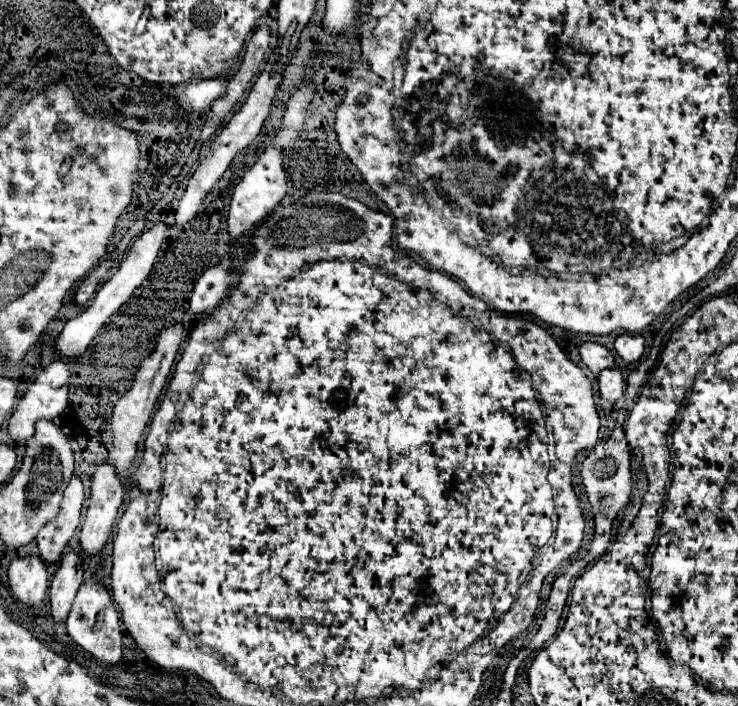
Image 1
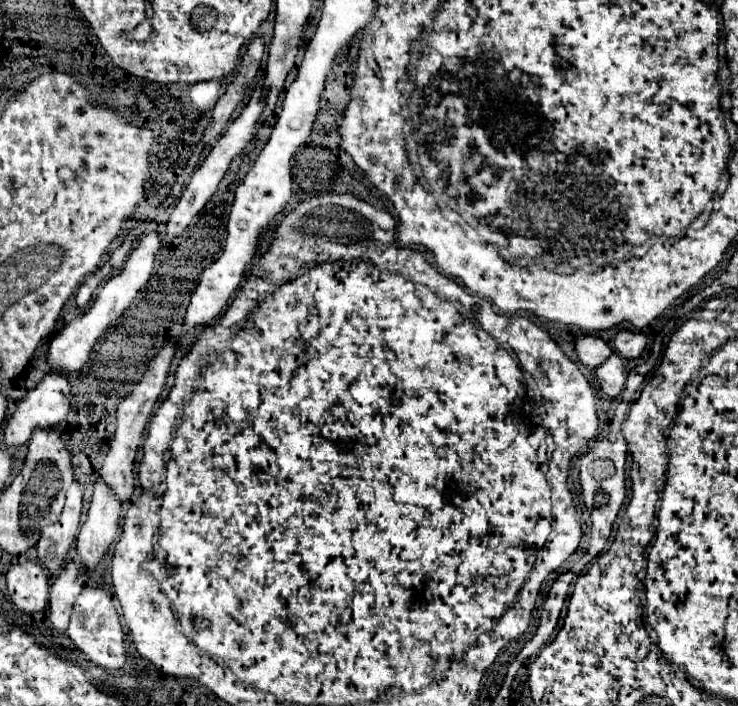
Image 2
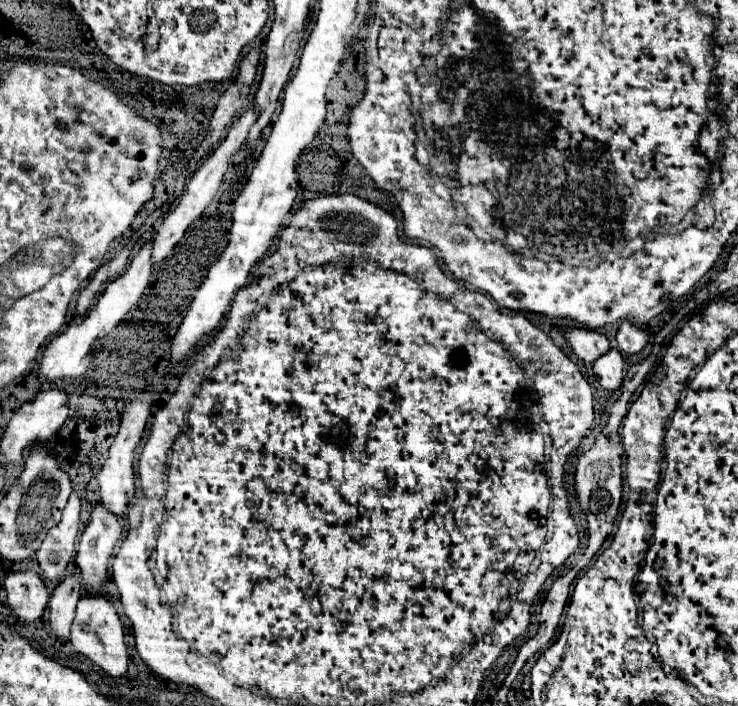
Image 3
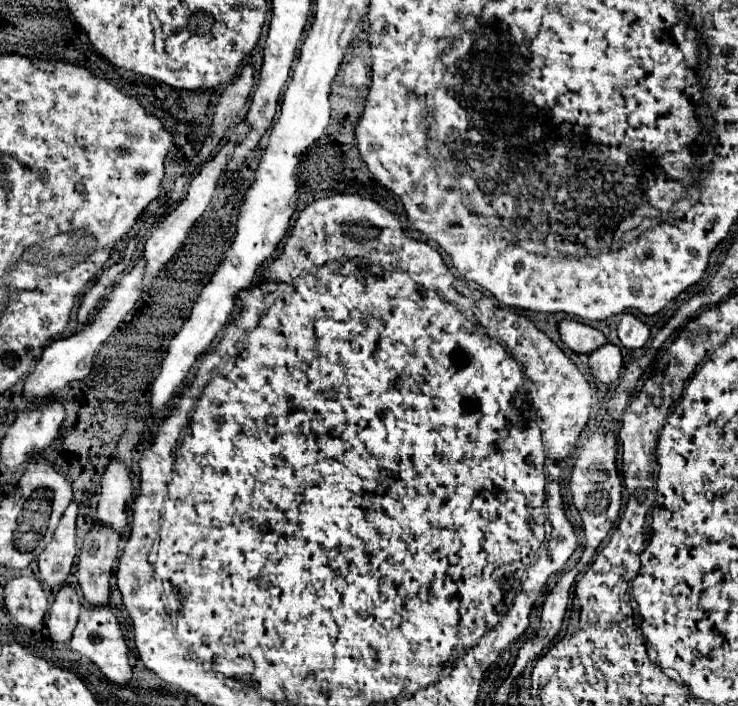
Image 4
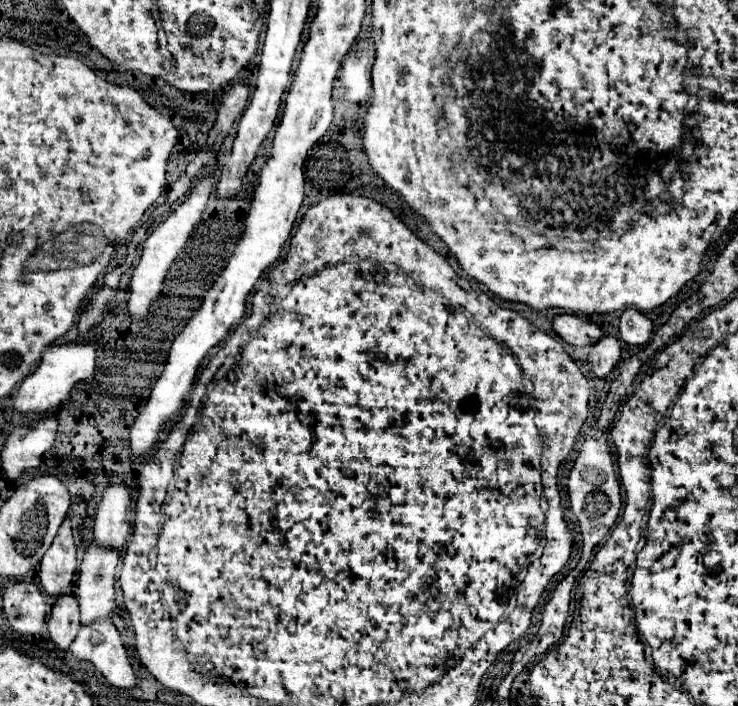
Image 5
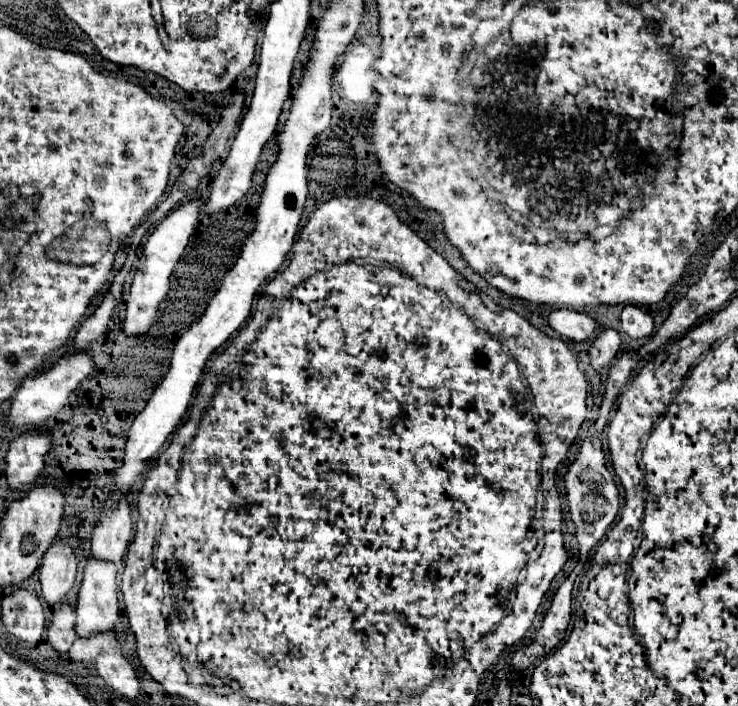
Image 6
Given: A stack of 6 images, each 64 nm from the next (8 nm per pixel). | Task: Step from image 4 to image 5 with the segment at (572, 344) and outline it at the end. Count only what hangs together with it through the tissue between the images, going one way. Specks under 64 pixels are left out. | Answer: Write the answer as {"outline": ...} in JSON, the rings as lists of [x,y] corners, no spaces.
{"outline":[[[556,314],[552,320],[554,332],[572,346],[586,346],[602,338],[602,330],[584,316]]]}

